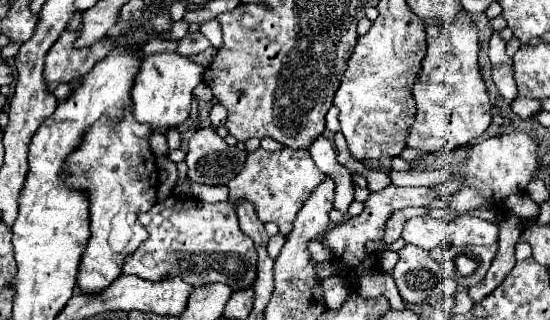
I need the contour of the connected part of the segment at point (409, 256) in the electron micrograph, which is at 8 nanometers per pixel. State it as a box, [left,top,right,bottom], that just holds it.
[392,244,456,304]

